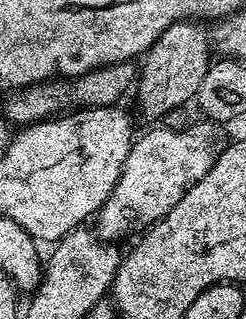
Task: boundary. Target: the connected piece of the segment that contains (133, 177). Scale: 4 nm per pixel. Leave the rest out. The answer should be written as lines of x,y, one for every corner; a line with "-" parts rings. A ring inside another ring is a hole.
206,119
200,122
200,125
192,123
185,129
151,129
140,141
138,138
132,144
113,191
97,214
97,233
102,240
115,243
118,242
118,237
125,236
131,225
138,221
160,221
170,209
181,203
185,191
189,191
193,183
200,181
209,167
213,167
217,156
216,126

